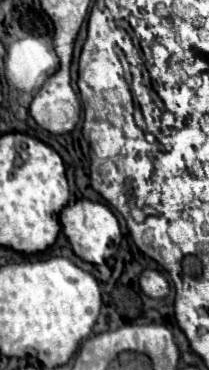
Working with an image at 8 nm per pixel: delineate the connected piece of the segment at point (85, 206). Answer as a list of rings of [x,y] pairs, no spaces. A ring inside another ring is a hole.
[[[78,200],[72,206],[64,206],[64,210],[60,210],[60,224],[66,238],[72,244],[74,254],[90,264],[104,264],[118,250],[122,240],[118,218],[106,204],[100,202]]]

